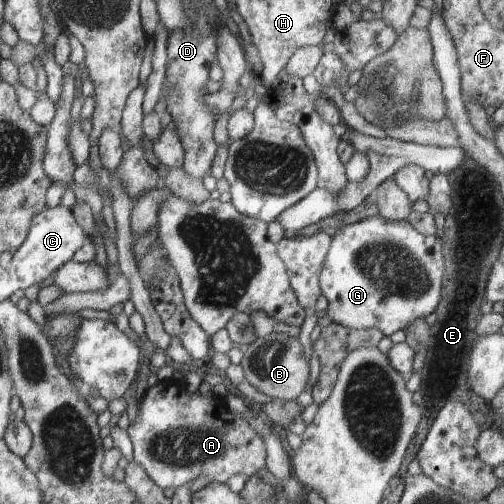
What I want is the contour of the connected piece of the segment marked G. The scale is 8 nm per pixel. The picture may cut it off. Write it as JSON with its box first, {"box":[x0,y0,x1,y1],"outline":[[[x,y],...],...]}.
{"box":[319,214,449,337],"outline":[[[378,214],[344,225],[331,237],[329,251],[320,269],[319,285],[328,301],[328,318],[351,329],[380,329],[389,337],[417,319],[425,319],[435,312],[442,300],[442,276],[449,263],[446,251],[439,235],[424,236],[407,219],[391,221]]]}

